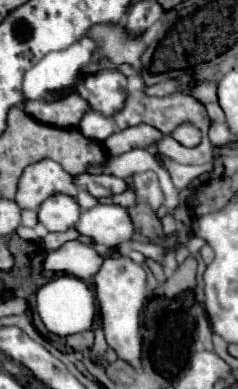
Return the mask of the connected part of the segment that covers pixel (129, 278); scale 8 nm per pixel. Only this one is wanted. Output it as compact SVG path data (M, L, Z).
M126 255L108 257L104 259L100 271L94 275L94 285L96 285L96 297L102 311L102 327L108 345L118 353L120 359L128 361L134 367L140 367L142 337L140 337L138 317L146 301L146 271Z

